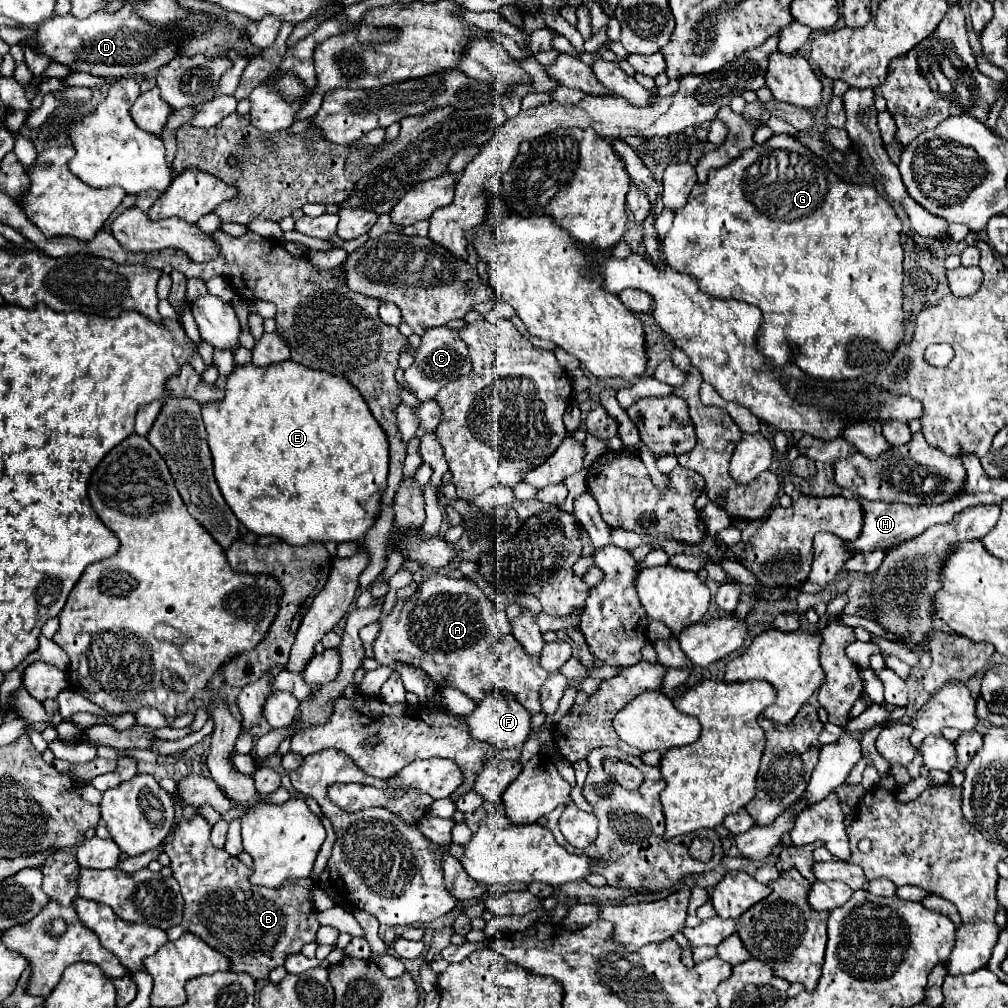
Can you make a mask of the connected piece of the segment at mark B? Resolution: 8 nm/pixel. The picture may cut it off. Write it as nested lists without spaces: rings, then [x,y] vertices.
[[[194,816],[192,820],[180,820],[174,838],[164,846],[184,898],[184,922],[172,928],[172,940],[184,932],[198,934],[206,944],[232,960],[232,972],[246,972],[254,980],[268,978],[270,970],[282,966],[286,956],[298,954],[304,944],[316,938],[318,918],[308,898],[316,882],[298,878],[276,890],[254,886],[250,884],[252,870],[236,856],[214,848],[210,835],[210,825]]]

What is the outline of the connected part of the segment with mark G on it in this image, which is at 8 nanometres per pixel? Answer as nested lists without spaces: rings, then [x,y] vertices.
[[[778,134],[772,136],[766,144],[754,146],[744,150],[738,158],[734,158],[730,164],[710,170],[706,182],[696,182],[692,186],[692,192],[688,194],[686,206],[676,210],[674,224],[666,232],[662,240],[662,248],[666,254],[666,264],[682,274],[690,274],[696,278],[698,286],[702,292],[716,296],[720,300],[742,300],[752,306],[758,306],[762,310],[763,321],[760,332],[758,332],[758,351],[766,356],[772,364],[772,368],[778,368],[788,363],[792,356],[792,345],[800,348],[800,368],[808,372],[810,376],[816,376],[820,380],[850,380],[850,378],[876,378],[878,368],[890,358],[890,354],[896,350],[896,346],[902,342],[904,330],[906,330],[906,320],[902,312],[902,280],[904,280],[904,270],[902,270],[902,242],[900,242],[900,232],[902,232],[902,222],[898,220],[894,208],[872,188],[870,184],[852,184],[840,180],[828,164],[808,150],[804,144],[800,144],[798,138],[788,136],[788,134]]]

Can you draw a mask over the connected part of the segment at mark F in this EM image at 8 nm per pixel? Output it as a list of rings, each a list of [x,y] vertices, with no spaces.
[[[492,692],[490,696],[486,696],[478,704],[474,714],[470,714],[470,724],[468,726],[470,726],[474,738],[490,742],[496,748],[504,750],[504,748],[518,748],[528,740],[528,736],[532,732],[530,718],[532,718],[532,714],[512,694],[508,694],[508,692]]]

